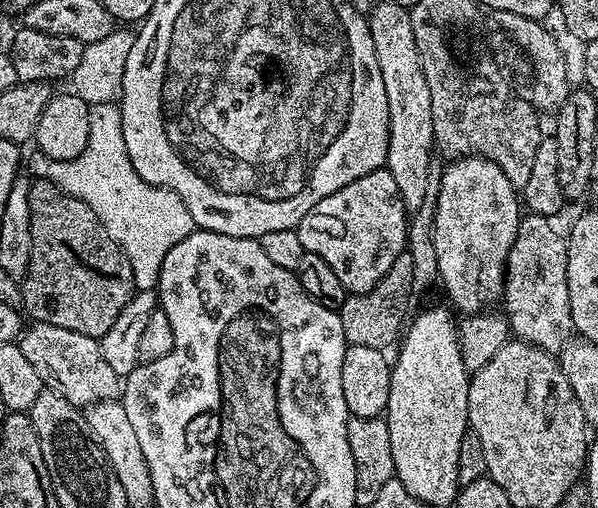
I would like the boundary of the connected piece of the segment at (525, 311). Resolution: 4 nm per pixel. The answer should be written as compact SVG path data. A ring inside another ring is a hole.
M522 216L505 271L503 309L509 318L510 330L520 340L530 341L557 355L569 344L575 330L571 319L571 295L567 295L569 246L552 223L548 216Z

